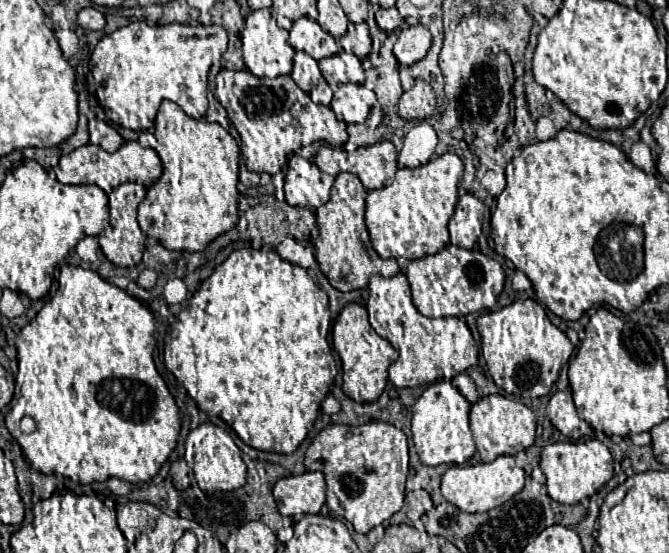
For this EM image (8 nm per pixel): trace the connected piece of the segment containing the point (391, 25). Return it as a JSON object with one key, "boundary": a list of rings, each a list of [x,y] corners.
{"boundary":[[[392,7],[392,9],[378,9],[376,11],[376,23],[378,23],[378,27],[382,31],[392,33],[402,23],[402,17],[400,17],[396,7]]]}

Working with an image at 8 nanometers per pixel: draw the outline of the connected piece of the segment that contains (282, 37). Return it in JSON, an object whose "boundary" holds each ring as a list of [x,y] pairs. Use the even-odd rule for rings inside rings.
{"boundary":[[[270,9],[252,11],[246,17],[246,27],[242,31],[242,51],[244,51],[246,69],[256,77],[278,77],[292,71],[294,49],[288,43],[288,31],[276,25],[276,19]]]}

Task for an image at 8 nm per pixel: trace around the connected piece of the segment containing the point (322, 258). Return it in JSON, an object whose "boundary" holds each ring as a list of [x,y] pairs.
{"boundary":[[[340,173],[336,175],[336,181],[332,185],[330,199],[316,209],[316,225],[318,238],[314,241],[314,257],[320,263],[322,273],[328,277],[330,285],[338,291],[354,291],[364,289],[368,285],[370,275],[378,273],[382,277],[394,277],[400,267],[396,259],[382,259],[368,237],[366,225],[364,225],[364,199],[366,189],[360,183],[360,179],[352,173]]]}

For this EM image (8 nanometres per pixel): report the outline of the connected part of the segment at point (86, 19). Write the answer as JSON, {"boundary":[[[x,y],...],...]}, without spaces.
{"boundary":[[[86,7],[78,13],[78,25],[84,27],[84,29],[92,29],[92,31],[98,31],[98,29],[104,29],[104,15],[100,11],[96,11],[94,7]]]}

